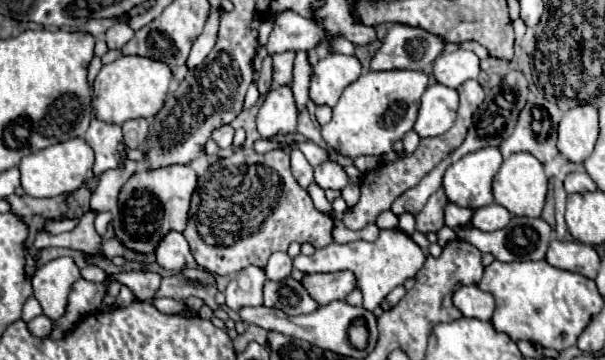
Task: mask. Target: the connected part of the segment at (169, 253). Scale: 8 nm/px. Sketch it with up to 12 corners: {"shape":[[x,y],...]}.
{"shape":[[171,231],[157,245],[163,269],[181,271],[189,245],[183,233]]}

